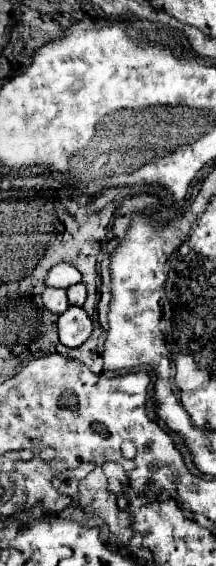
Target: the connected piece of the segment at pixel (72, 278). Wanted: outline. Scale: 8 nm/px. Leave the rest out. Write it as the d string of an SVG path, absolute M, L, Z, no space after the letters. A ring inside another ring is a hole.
M56 264L46 278L46 286L54 286L54 288L68 288L82 282L82 274L72 266L72 264Z

